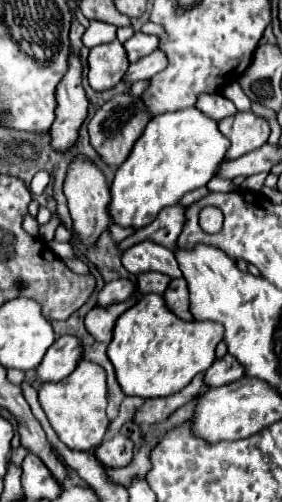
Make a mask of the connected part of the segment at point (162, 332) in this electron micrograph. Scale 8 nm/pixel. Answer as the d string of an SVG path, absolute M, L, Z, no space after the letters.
M145 294L131 310L119 316L107 356L125 396L139 396L143 400L163 398L185 388L199 372L205 372L215 362L215 346L221 338L223 326L219 322L183 322L167 310L161 296Z

